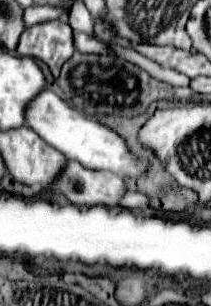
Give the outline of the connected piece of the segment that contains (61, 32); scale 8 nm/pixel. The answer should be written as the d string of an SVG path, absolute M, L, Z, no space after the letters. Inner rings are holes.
M66 19L34 25L22 33L16 51L18 55L42 59L50 67L52 75L58 77L62 63L74 53L72 27Z

